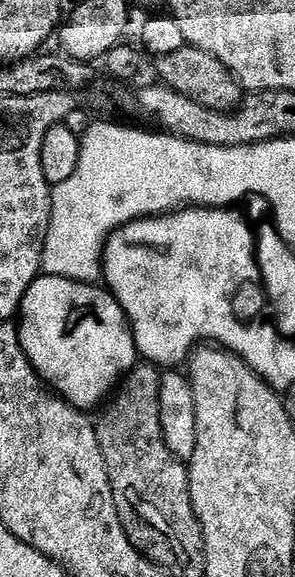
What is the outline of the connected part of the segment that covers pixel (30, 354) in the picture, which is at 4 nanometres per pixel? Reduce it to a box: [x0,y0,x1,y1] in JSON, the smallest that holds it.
[18,276,138,410]

